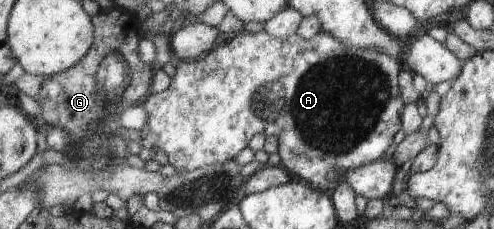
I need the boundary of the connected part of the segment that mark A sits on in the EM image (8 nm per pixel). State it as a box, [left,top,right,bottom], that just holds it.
[140,30,404,190]

